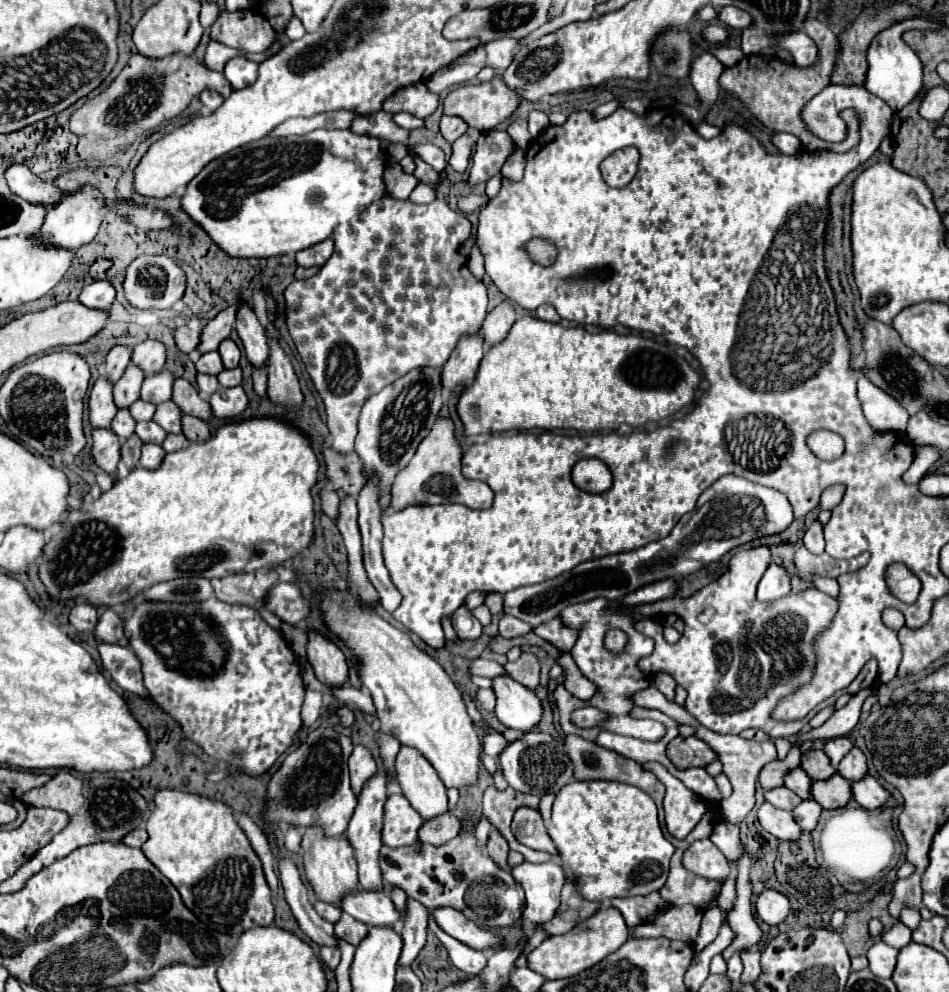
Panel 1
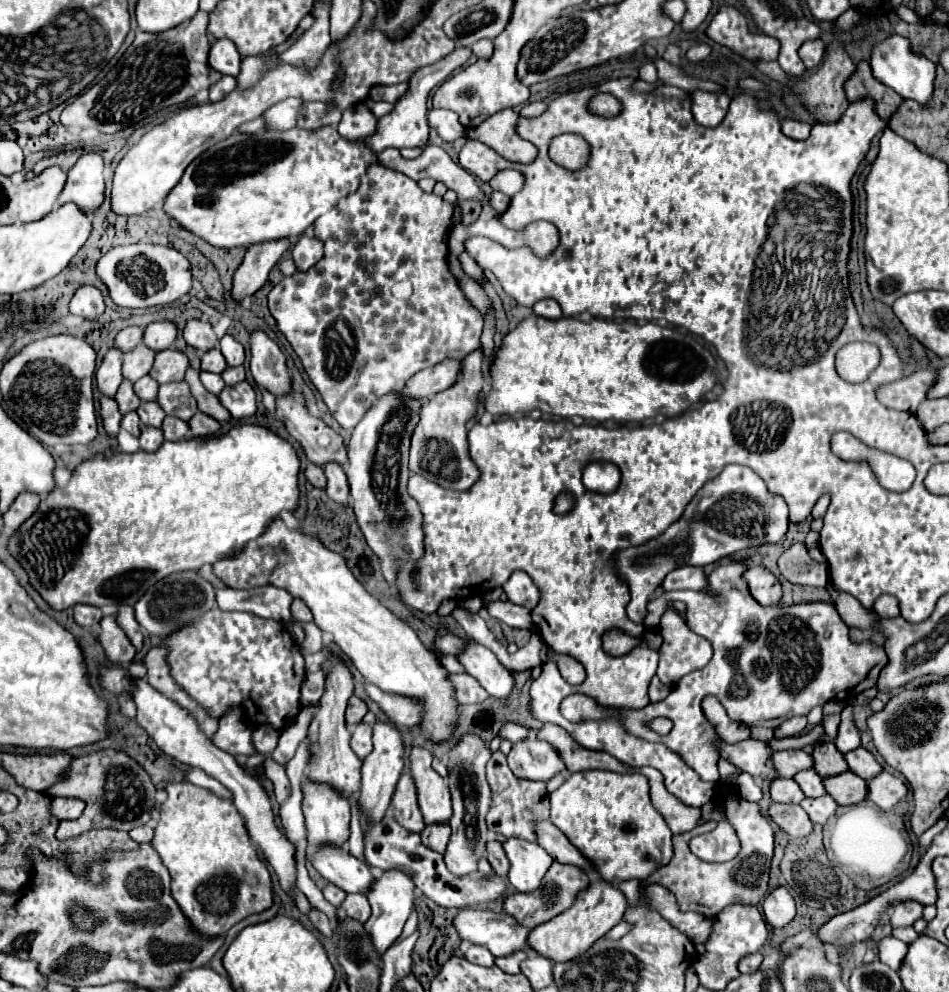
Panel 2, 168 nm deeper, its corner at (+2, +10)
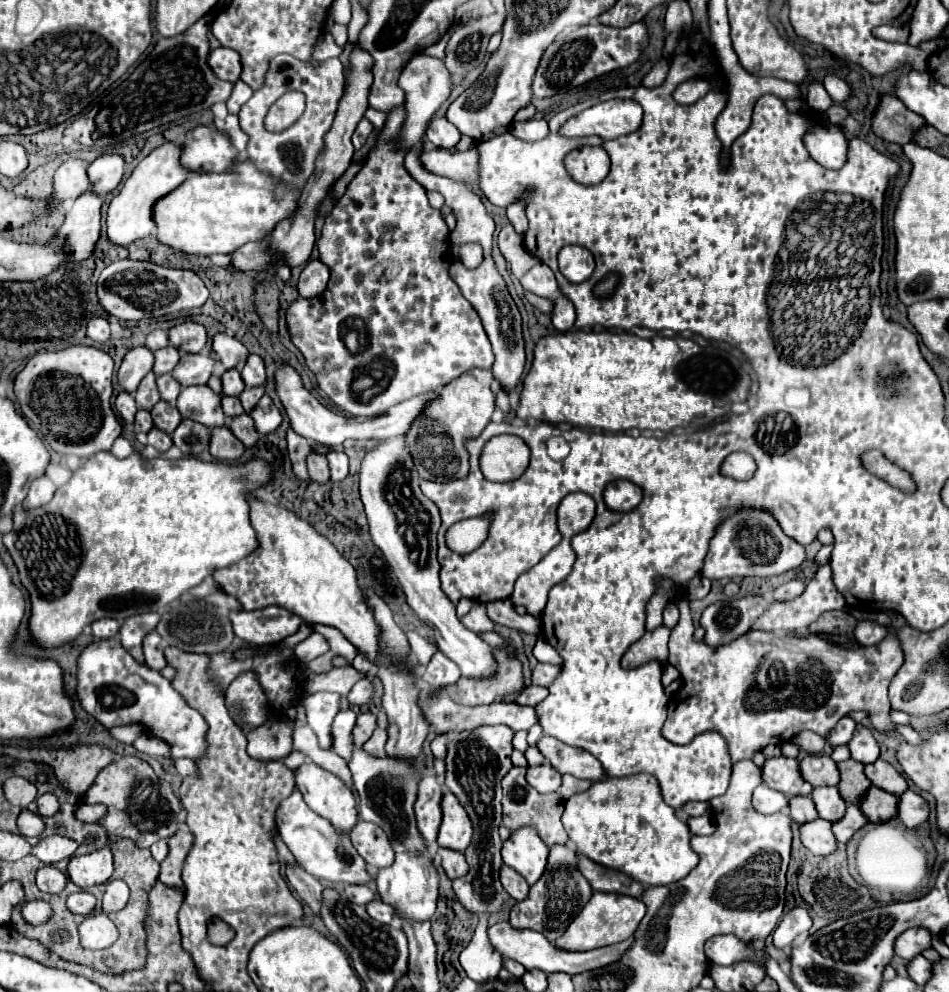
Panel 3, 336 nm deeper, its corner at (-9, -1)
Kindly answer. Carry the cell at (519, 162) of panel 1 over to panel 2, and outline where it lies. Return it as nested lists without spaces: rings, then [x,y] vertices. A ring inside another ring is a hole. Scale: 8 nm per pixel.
[[[504,109],[494,113],[488,121],[478,125],[476,129],[466,129],[468,139],[480,139],[488,147],[492,147],[498,155],[514,163],[530,163],[536,159],[536,147],[530,141],[524,141],[518,131],[518,113],[512,109]]]

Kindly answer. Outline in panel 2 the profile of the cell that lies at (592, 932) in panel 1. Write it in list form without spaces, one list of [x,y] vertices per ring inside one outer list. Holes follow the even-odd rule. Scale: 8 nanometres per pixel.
[[[596,879],[588,885],[586,891],[582,891],[576,899],[576,903],[566,909],[564,913],[556,915],[554,919],[538,925],[536,929],[532,929],[530,937],[528,937],[528,945],[542,957],[554,961],[554,963],[564,963],[570,961],[578,955],[582,955],[584,951],[588,951],[588,947],[592,947],[600,937],[604,937],[614,925],[618,925],[624,919],[626,913],[626,899],[624,893],[618,891],[616,885],[606,883],[602,879]]]

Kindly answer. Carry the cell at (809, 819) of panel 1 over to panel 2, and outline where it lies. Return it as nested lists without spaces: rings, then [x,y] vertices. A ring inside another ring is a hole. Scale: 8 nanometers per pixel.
[[[822,795],[820,799],[804,799],[800,803],[800,807],[808,813],[808,817],[812,819],[812,823],[824,825],[838,805],[836,805],[836,801],[830,795]]]

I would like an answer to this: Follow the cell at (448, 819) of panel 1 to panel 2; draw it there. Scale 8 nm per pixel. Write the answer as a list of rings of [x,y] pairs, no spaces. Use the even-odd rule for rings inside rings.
[[[440,823],[440,825],[426,825],[424,831],[420,831],[420,837],[426,847],[432,847],[432,851],[444,853],[446,843],[450,839],[450,825]]]

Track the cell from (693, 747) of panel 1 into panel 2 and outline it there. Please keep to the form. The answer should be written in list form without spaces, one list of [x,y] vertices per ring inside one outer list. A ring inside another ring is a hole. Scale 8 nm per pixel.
[[[746,739],[746,741],[734,743],[734,745],[720,741],[720,757],[730,761],[740,771],[750,773],[752,777],[764,777],[764,779],[776,777],[776,773],[772,771],[770,763],[768,763],[770,749],[764,741]]]

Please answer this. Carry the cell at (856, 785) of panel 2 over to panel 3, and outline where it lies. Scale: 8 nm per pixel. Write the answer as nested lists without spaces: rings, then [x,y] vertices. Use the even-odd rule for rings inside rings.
[[[871,786],[867,790],[867,794],[863,796],[859,806],[861,806],[863,814],[869,818],[869,822],[877,824],[877,822],[885,822],[885,820],[897,816],[899,798],[891,796],[889,792],[885,792],[885,790],[877,788],[877,786]]]

